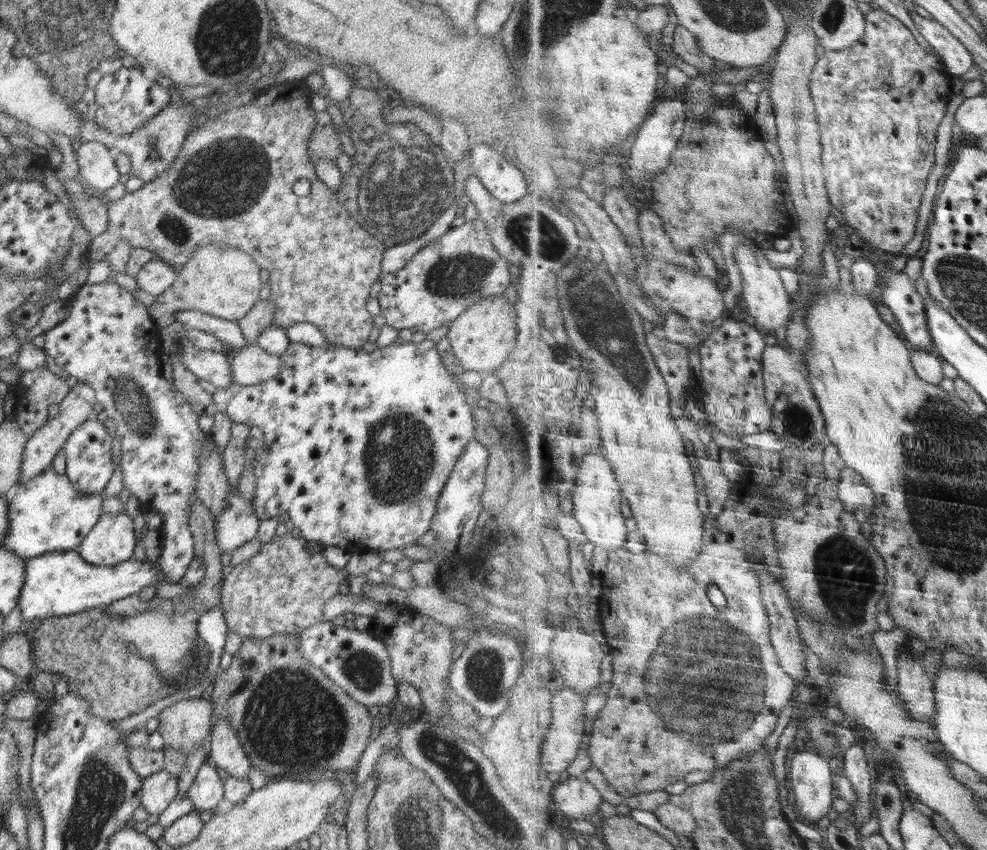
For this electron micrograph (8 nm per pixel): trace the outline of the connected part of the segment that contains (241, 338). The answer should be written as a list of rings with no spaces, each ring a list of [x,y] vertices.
[[[181,310],[173,315],[174,320],[219,338],[230,350],[239,350],[247,345],[247,338],[237,321],[224,320],[199,310]]]

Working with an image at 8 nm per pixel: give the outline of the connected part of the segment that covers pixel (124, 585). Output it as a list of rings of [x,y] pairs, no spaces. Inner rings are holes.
[[[78,550],[48,552],[32,557],[26,562],[18,608],[24,621],[68,616],[95,607],[106,607],[116,600],[136,595],[148,587],[157,587],[164,578],[158,565],[147,560],[129,559],[115,566],[99,566],[84,561]]]

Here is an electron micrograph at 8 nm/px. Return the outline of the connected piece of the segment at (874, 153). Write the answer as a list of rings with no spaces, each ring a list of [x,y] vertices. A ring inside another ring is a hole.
[[[881,8],[872,10],[867,14],[867,34],[864,39],[853,44],[850,48],[826,51],[812,73],[811,94],[815,100],[816,109],[819,113],[819,124],[823,132],[823,168],[826,171],[827,189],[834,209],[843,219],[846,219],[846,224],[852,230],[857,230],[865,240],[869,240],[871,244],[892,256],[899,255],[916,236],[916,226],[920,222],[920,206],[922,206],[922,200],[924,200],[924,192],[928,188],[928,176],[931,176],[934,172],[938,158],[938,130],[943,126],[943,121],[948,115],[950,100],[955,96],[952,93],[952,84],[955,81],[957,79],[950,76],[950,71],[946,70],[946,64],[940,62],[934,54],[930,54],[924,46],[918,44],[916,36],[912,34],[910,28],[904,22]]]

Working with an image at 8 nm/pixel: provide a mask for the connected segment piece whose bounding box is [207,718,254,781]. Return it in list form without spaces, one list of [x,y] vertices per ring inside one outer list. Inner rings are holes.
[[[214,718],[207,742],[208,763],[220,767],[232,776],[248,781],[251,758],[242,748],[232,725],[223,718]]]

